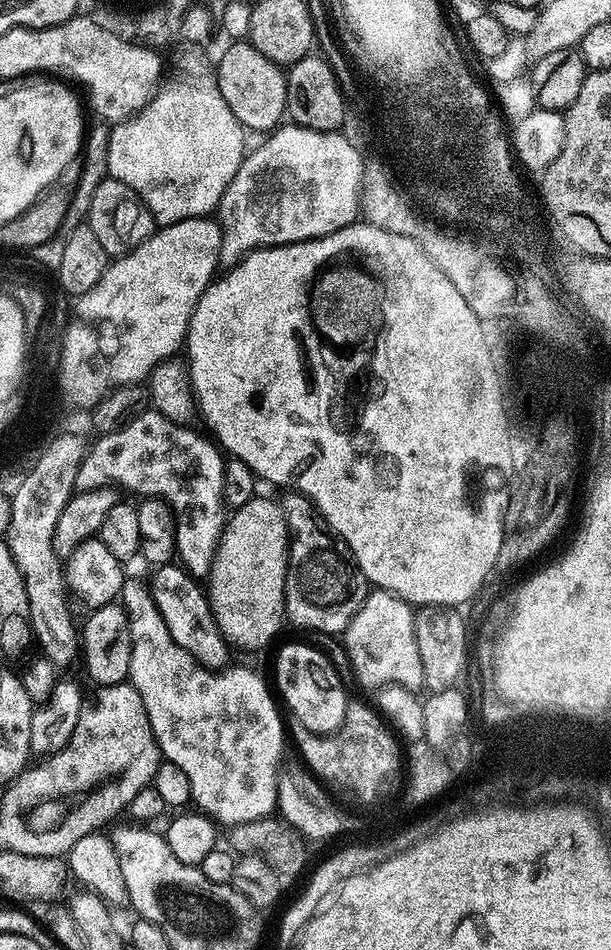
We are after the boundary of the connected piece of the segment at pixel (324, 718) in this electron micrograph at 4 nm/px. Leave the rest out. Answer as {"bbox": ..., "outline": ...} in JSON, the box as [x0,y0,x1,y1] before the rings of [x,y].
{"bbox":[274,644,350,736],"outline":[[[284,644],[280,648],[280,653],[276,656],[276,684],[274,680],[274,688],[278,693],[279,699],[281,701],[284,700],[288,703],[288,708],[293,713],[291,714],[295,720],[298,722],[302,722],[302,726],[306,726],[306,730],[310,730],[311,732],[316,732],[319,736],[326,736],[329,734],[335,734],[340,731],[341,728],[344,727],[344,719],[346,718],[346,710],[350,706],[350,700],[348,700],[348,692],[344,689],[344,684],[340,681],[340,676],[336,673],[336,668],[331,664],[330,661],[327,660],[326,657],[323,656],[322,653],[319,652],[316,648],[311,648],[308,644]]]}

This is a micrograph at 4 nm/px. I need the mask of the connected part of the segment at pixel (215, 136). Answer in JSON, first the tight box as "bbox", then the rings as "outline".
{"bbox":[108,86,246,225],"outline":[[[172,86],[157,91],[152,101],[136,116],[111,125],[108,133],[108,176],[135,188],[157,225],[182,222],[186,218],[207,216],[217,211],[226,186],[244,161],[246,129],[233,120],[172,120]]]}

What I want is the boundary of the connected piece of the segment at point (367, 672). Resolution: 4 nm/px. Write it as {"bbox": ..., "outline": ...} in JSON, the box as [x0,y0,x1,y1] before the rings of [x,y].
{"bbox":[342,591,424,690],"outline":[[[369,591],[358,614],[342,633],[348,660],[356,671],[356,676],[371,690],[389,684],[401,684],[404,688],[420,690],[424,688],[422,658],[418,654],[415,634],[416,618],[413,605],[392,592]]]}

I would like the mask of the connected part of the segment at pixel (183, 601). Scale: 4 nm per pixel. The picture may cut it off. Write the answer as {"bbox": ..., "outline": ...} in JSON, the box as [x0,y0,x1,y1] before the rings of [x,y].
{"bbox":[150,562,230,670],"outline":[[[176,562],[161,564],[153,572],[156,573],[153,574],[152,580],[150,579],[150,589],[154,606],[158,606],[162,614],[162,622],[166,622],[170,630],[170,638],[174,638],[174,642],[182,646],[182,650],[190,653],[204,667],[213,670],[225,667],[229,663],[230,645],[216,625],[205,589],[201,585],[199,588],[196,585],[199,583]]]}

